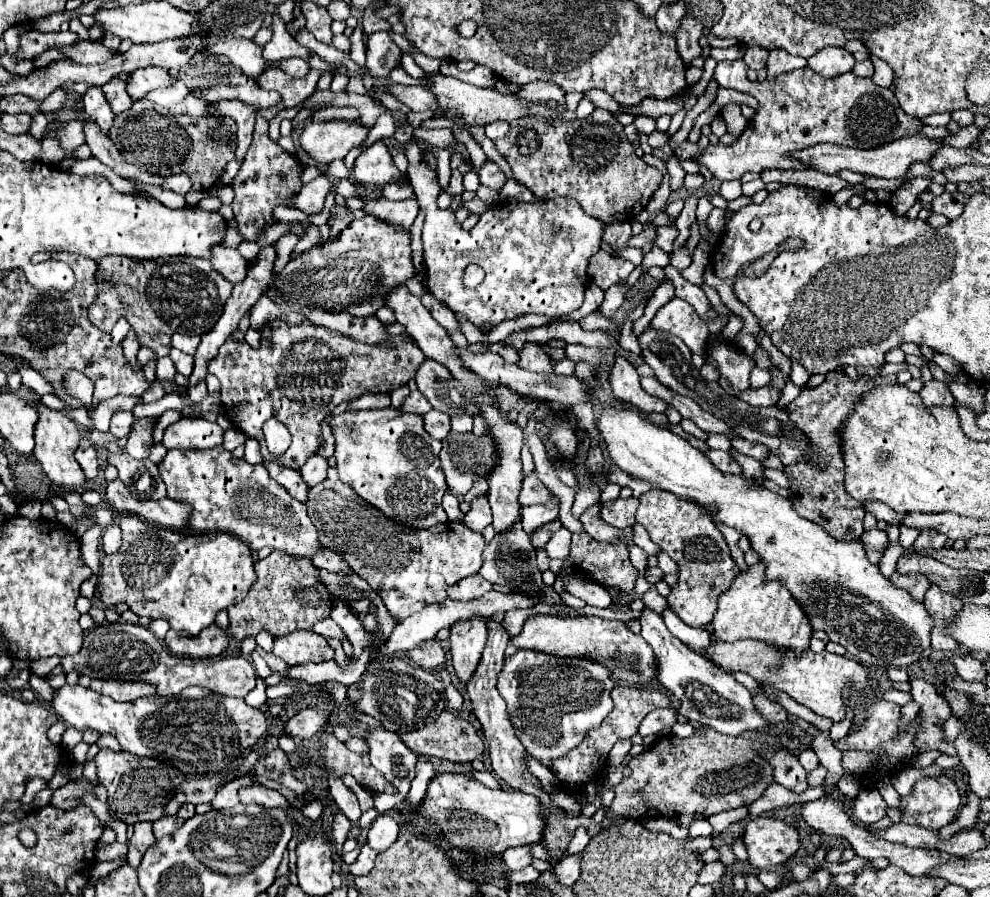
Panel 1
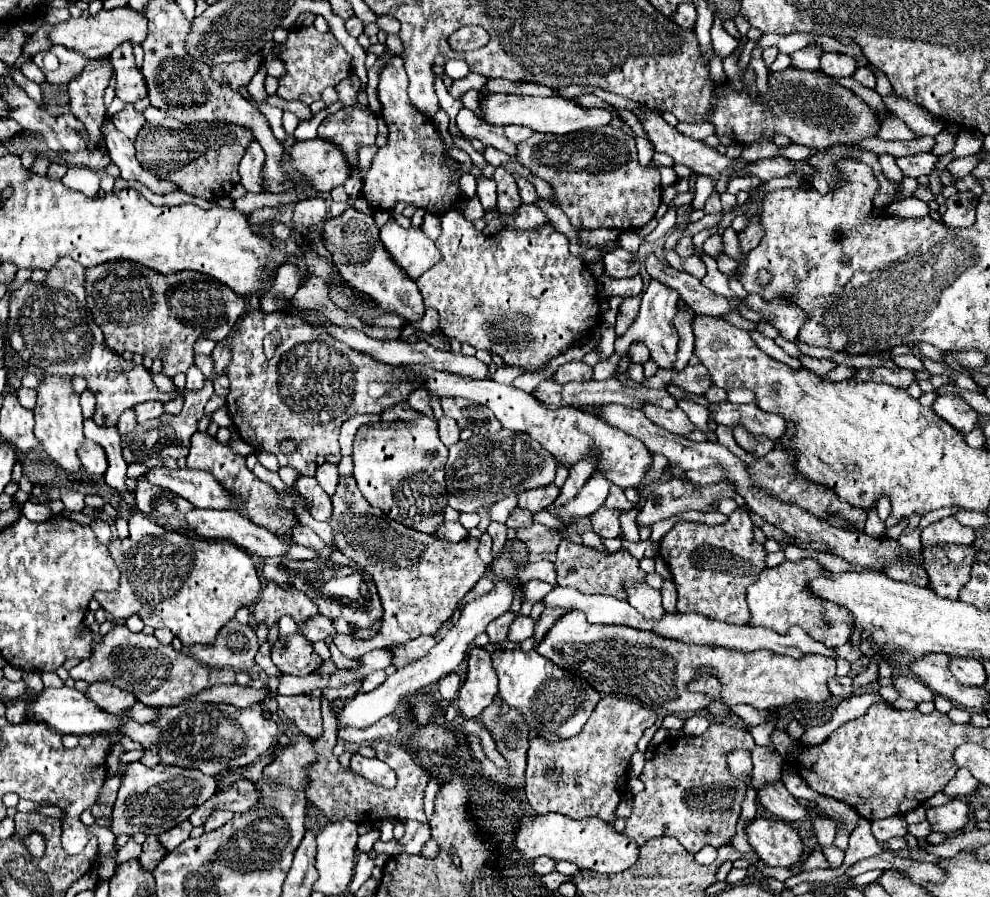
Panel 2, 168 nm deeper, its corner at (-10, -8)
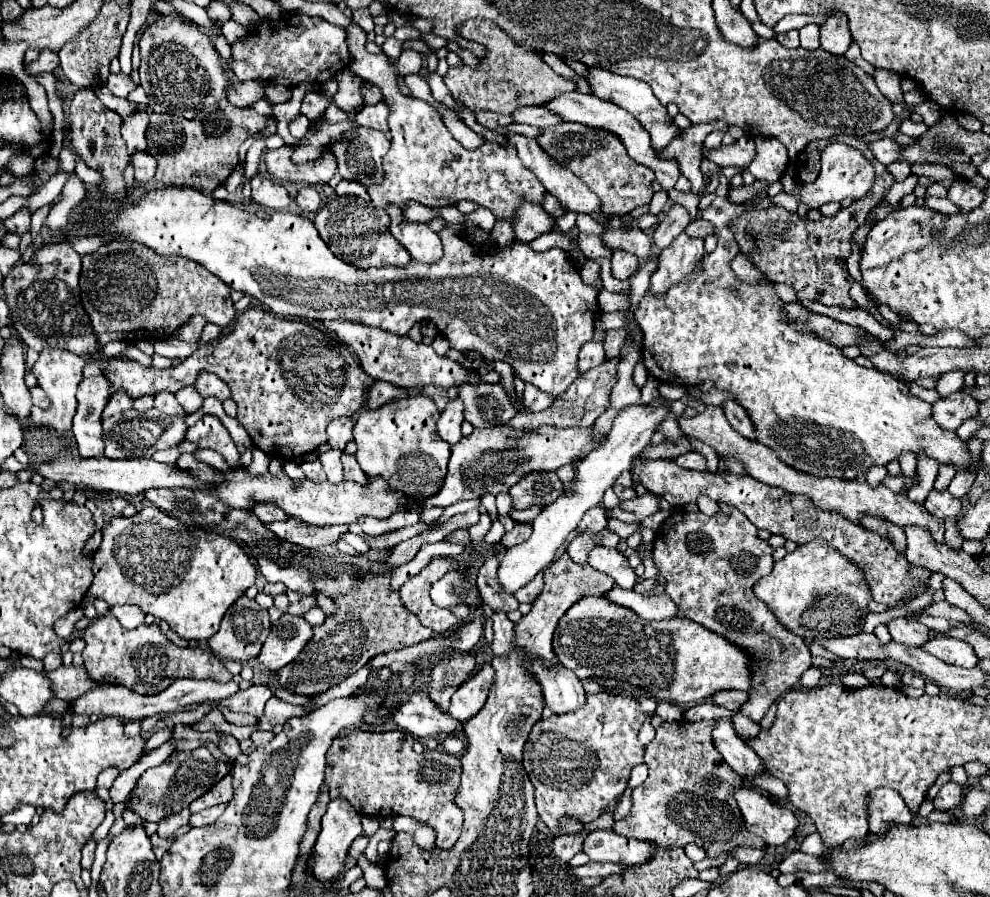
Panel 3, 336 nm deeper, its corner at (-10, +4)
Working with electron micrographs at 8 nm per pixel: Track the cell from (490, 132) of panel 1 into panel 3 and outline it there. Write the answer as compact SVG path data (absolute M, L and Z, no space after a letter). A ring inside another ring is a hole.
M520 107L516 109L512 115L514 123L520 123L520 125L532 125L532 127L540 127L540 129L546 129L546 127L552 127L552 125L558 125L562 119L558 115L552 115L546 107Z

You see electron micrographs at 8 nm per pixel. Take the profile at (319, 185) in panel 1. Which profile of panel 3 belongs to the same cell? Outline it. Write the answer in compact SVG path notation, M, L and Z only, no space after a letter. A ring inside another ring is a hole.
M308 185L308 187L302 187L296 195L296 203L300 207L300 211L304 213L312 213L312 211L318 211L322 207L322 197L320 193L316 191L316 187Z

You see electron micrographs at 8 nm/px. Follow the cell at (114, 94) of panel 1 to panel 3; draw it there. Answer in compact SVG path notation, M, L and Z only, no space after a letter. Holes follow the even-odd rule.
M134 111L126 117L122 117L122 137L128 145L128 153L132 151L146 151L146 127L148 127L148 113L146 111Z

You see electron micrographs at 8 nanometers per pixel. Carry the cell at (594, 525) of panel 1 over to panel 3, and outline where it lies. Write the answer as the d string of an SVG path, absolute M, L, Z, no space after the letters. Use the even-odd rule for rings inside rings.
M532 506L526 510L515 510L512 509L510 511L510 517L514 521L520 521L520 522L532 522L533 519L541 512L540 506Z

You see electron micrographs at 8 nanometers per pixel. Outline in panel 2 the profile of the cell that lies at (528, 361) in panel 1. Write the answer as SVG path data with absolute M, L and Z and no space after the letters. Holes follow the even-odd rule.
M570 361L566 365L560 365L558 371L552 377L558 383L570 383L570 381L588 381L592 379L592 367L584 361Z

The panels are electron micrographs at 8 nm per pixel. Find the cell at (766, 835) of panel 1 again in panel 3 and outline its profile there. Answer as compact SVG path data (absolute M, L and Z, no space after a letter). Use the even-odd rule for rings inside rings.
M750 787L736 791L734 799L742 811L746 829L758 835L766 845L782 847L794 837L798 819L788 807Z

